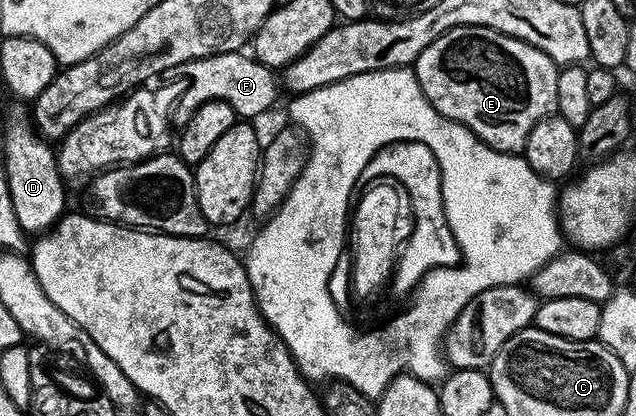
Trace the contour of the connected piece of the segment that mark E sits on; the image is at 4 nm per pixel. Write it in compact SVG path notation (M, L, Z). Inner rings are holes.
M456 27L447 33L443 33L443 37L431 41L431 45L427 45L427 49L423 49L423 53L419 53L415 64L415 74L419 85L423 89L423 93L427 97L429 104L431 104L439 114L447 117L451 121L455 121L459 125L463 125L471 133L475 133L488 147L494 147L496 151L507 151L510 153L524 152L525 146L527 145L527 137L531 133L531 129L535 129L535 125L539 120L545 119L547 116L556 112L558 70L558 64L553 63L551 57L547 57L547 53L543 53L539 49L535 49L531 45L519 41L515 37L504 35L495 29L487 29L486 27Z

